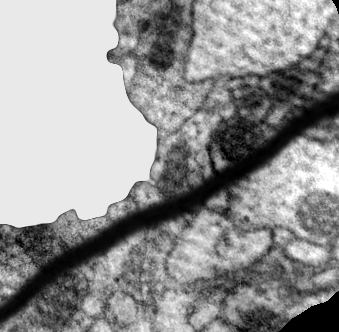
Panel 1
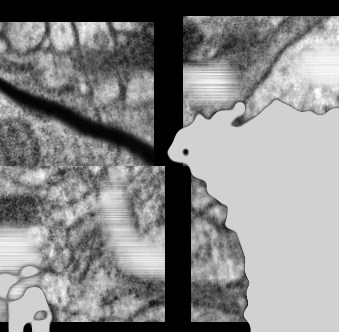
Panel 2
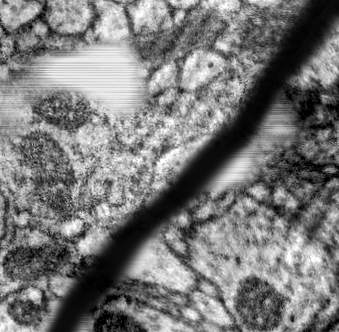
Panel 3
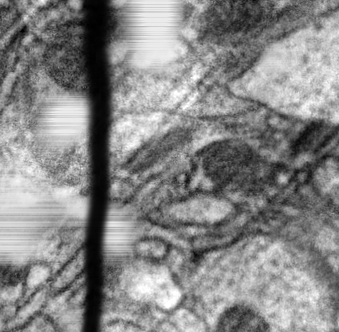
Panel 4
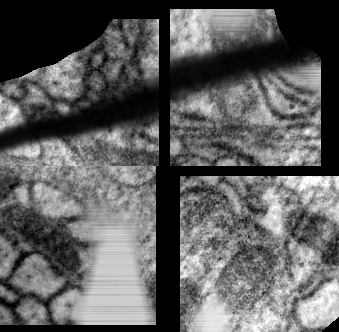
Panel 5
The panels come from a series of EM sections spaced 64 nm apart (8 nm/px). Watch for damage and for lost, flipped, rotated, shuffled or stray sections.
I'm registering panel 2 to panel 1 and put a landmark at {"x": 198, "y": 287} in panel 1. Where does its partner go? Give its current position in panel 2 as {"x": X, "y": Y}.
{"x": 130, "y": 284}

